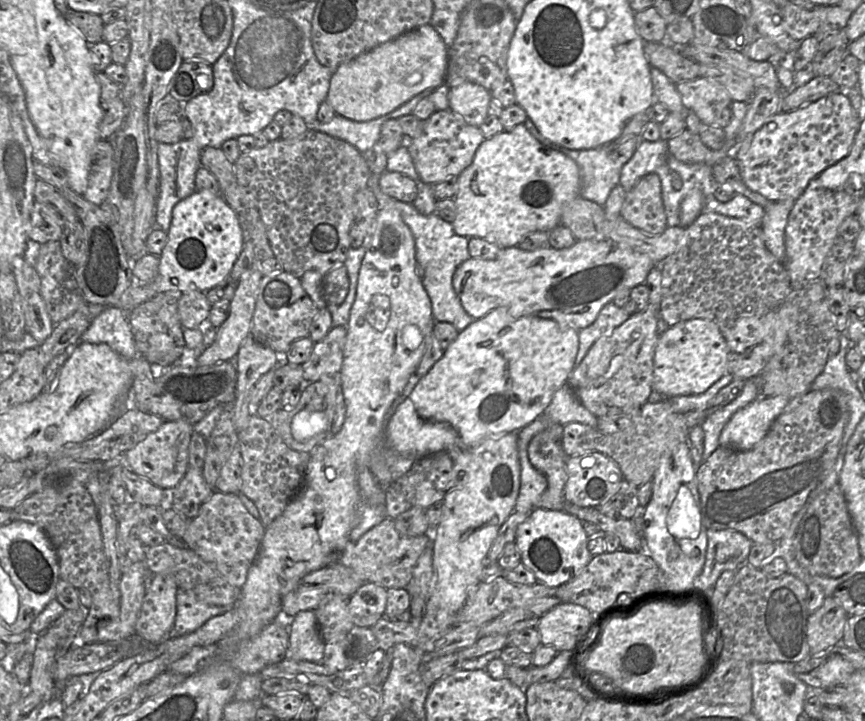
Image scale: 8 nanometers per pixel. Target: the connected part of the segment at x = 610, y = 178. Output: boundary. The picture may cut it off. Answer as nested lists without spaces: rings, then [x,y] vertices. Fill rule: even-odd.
[[[605,143],[587,150],[571,150],[553,144],[559,151],[576,162],[580,170],[580,196],[604,206],[611,190],[619,183],[621,166],[611,158]]]

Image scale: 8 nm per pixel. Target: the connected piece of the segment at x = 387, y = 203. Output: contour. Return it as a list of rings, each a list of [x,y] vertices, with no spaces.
[[[371,174],[367,186],[378,202],[378,210],[396,209],[409,227],[415,242],[416,262],[425,270],[421,282],[431,301],[435,321],[449,322],[459,332],[462,331],[474,319],[463,308],[453,288],[452,279],[457,267],[470,258],[467,248],[469,238],[457,235],[452,224],[441,219],[436,213],[422,215],[412,203],[401,202],[384,194],[379,187],[379,177],[380,175]]]

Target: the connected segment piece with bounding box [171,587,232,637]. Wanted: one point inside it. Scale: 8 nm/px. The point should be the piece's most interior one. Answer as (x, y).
(191, 613)

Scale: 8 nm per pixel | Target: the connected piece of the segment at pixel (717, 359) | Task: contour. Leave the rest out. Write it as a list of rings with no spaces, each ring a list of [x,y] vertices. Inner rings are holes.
[[[701,318],[681,321],[659,334],[654,351],[652,390],[666,397],[701,394],[727,374],[729,352],[714,322]]]

